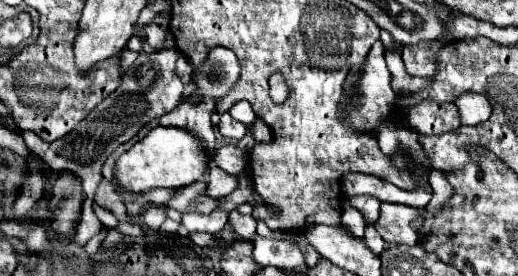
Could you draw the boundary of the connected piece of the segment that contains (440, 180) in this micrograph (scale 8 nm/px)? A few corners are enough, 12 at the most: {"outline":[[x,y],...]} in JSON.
{"outline":[[432,170],[430,186],[434,190],[428,210],[436,214],[454,190],[440,170]]}

